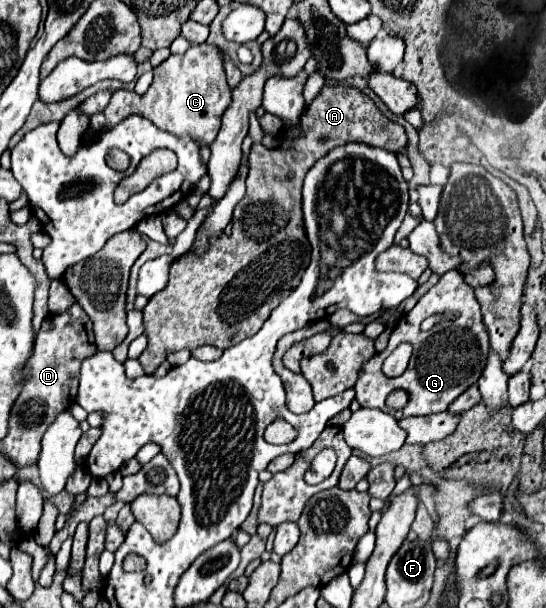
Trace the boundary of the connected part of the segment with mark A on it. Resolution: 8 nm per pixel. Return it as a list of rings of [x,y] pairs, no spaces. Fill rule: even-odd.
[[[324,86],[322,92],[318,94],[318,98],[304,110],[304,114],[302,114],[300,118],[302,129],[300,142],[296,140],[290,148],[288,148],[288,146],[280,146],[278,150],[266,150],[264,144],[254,144],[254,146],[252,146],[250,160],[248,160],[248,162],[250,162],[250,170],[248,170],[248,176],[246,176],[246,196],[244,200],[256,201],[258,204],[248,204],[248,202],[244,204],[244,202],[240,202],[240,218],[234,218],[234,232],[232,232],[230,236],[226,236],[224,232],[222,232],[220,236],[216,236],[216,240],[212,240],[212,244],[208,244],[208,252],[204,252],[204,256],[192,256],[192,252],[188,252],[188,254],[176,258],[176,260],[172,262],[172,268],[170,268],[168,286],[166,286],[162,292],[154,294],[154,296],[148,300],[148,304],[144,306],[144,310],[142,310],[142,314],[144,314],[144,326],[146,326],[144,334],[148,336],[148,348],[140,354],[138,360],[140,360],[142,368],[146,370],[146,374],[152,374],[152,372],[160,366],[160,362],[166,360],[166,354],[168,354],[170,350],[182,350],[182,348],[194,350],[194,348],[198,348],[198,346],[202,346],[202,344],[210,344],[210,346],[216,346],[216,348],[220,348],[220,350],[226,350],[226,348],[234,346],[236,342],[242,342],[244,338],[254,336],[254,334],[262,328],[262,324],[268,320],[270,312],[296,288],[296,284],[300,282],[300,278],[302,278],[302,274],[304,274],[304,268],[308,268],[308,260],[310,260],[310,244],[308,244],[308,238],[306,238],[306,232],[304,232],[302,208],[300,208],[300,206],[302,206],[302,204],[300,204],[300,198],[302,198],[302,194],[300,194],[300,192],[302,192],[302,180],[304,180],[308,168],[310,168],[320,156],[324,156],[330,148],[338,146],[338,144],[346,144],[346,142],[350,142],[350,140],[364,142],[364,144],[370,144],[370,146],[380,146],[380,148],[386,148],[386,150],[390,150],[390,152],[402,152],[402,148],[406,146],[404,128],[402,128],[400,124],[388,120],[388,118],[376,108],[376,104],[374,104],[374,116],[372,116],[372,104],[374,104],[374,102],[372,102],[366,94],[362,94],[358,88],[350,88],[350,86]],[[262,203],[264,203],[264,230],[262,230],[262,224],[260,224],[260,222],[262,222]],[[256,206],[258,206],[258,212],[260,212],[260,218],[258,218],[258,220],[256,220]]]

